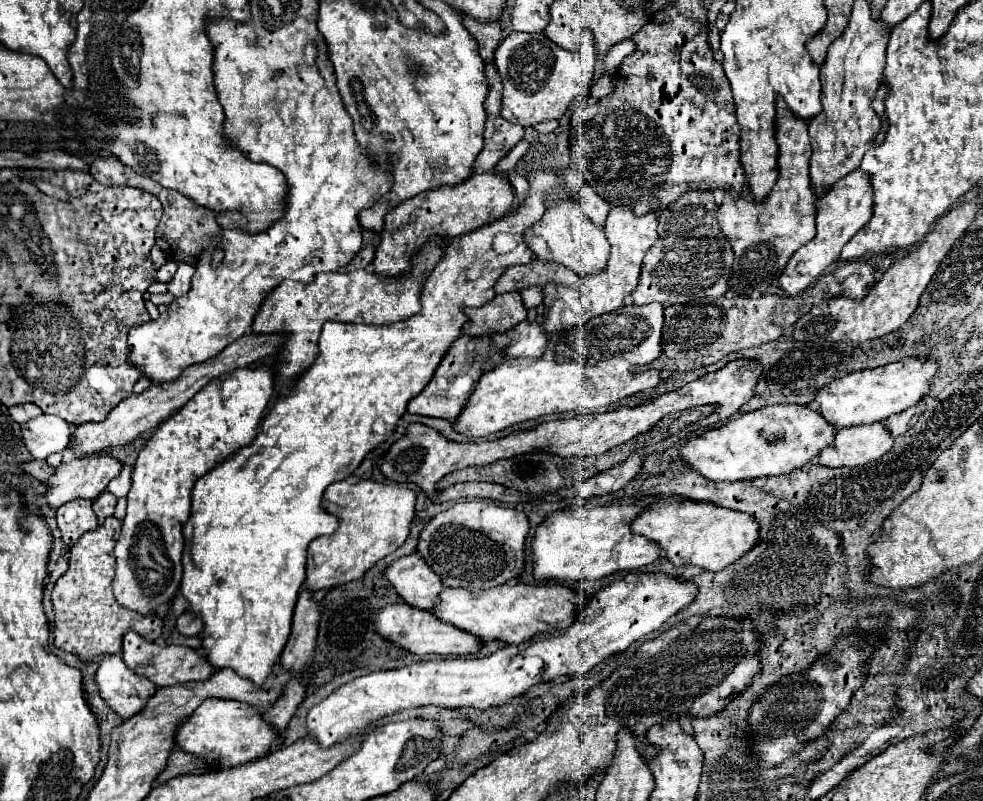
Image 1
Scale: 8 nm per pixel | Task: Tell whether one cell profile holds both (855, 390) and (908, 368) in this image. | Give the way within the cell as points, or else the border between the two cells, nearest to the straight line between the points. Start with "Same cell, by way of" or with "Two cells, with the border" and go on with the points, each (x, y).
Same cell, by way of (879, 390)

